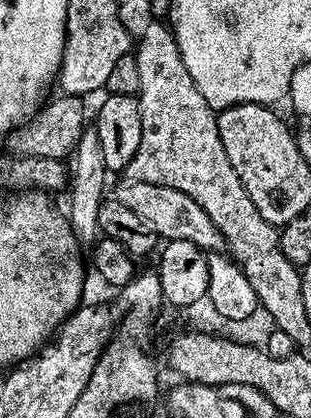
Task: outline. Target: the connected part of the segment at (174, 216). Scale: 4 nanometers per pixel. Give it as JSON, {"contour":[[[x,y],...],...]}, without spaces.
{"contour":[[[125,179],[119,181],[114,193],[112,189],[113,200],[124,203],[124,207],[129,207],[137,217],[144,219],[144,223],[148,223],[148,227],[152,227],[152,231],[163,242],[184,239],[196,243],[196,247],[200,247],[203,251],[218,251],[223,248],[222,232],[216,227],[216,223],[212,223],[212,219],[208,219],[208,215],[200,207],[200,203],[196,203],[196,199],[192,199],[192,195],[184,195],[184,191],[176,191],[176,187],[160,187],[160,183],[140,183]]]}

